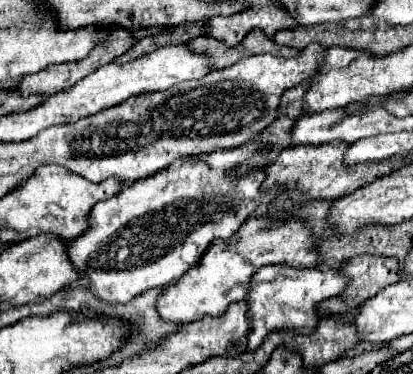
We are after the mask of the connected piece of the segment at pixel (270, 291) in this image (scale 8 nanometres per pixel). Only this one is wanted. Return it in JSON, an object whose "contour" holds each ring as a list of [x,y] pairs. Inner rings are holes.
{"contour":[[[265,266],[261,268],[255,278],[251,280],[247,302],[249,302],[249,352],[255,352],[263,338],[271,330],[293,330],[293,332],[305,332],[311,334],[317,328],[319,314],[317,306],[319,302],[339,296],[349,280],[339,274],[339,270],[317,270],[317,268],[291,268],[291,266]]]}

